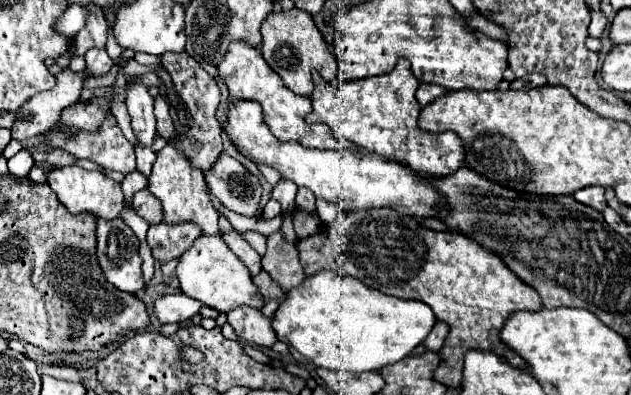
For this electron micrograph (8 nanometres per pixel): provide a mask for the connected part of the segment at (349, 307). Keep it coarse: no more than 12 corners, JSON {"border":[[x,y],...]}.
{"border":[[321,270],[271,326],[299,364],[361,374],[403,360],[435,322]]}

